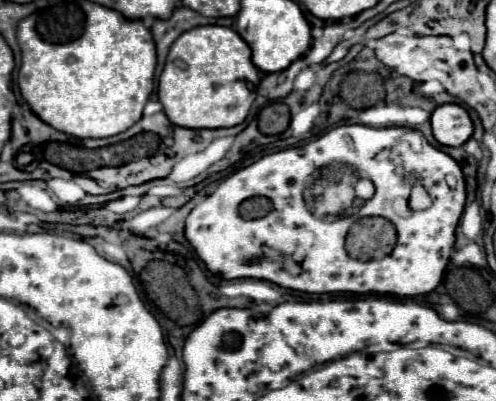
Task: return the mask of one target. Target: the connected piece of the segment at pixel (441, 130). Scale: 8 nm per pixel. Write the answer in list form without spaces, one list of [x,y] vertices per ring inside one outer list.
[[[455,103],[439,105],[431,115],[431,127],[435,139],[447,147],[459,147],[473,135],[469,113]]]

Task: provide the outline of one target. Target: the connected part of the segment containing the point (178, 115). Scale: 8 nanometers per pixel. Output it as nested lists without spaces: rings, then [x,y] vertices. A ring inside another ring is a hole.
[[[205,25],[195,27],[177,37],[171,45],[167,55],[165,69],[159,77],[159,101],[163,103],[163,111],[169,121],[177,127],[187,129],[219,129],[219,127],[233,127],[245,121],[251,103],[255,101],[255,89],[261,81],[259,71],[251,63],[251,49],[249,45],[233,31],[231,27],[221,25]]]

